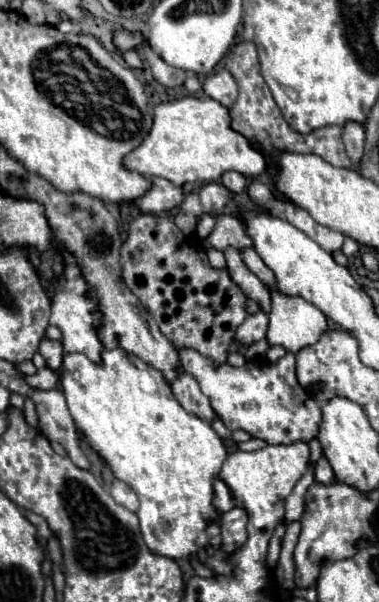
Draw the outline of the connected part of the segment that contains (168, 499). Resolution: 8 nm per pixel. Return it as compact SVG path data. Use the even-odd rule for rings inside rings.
M120 347L104 349L98 365L82 353L66 353L62 365L62 389L74 423L82 429L88 445L112 467L116 479L128 483L138 493L140 509L136 515L148 549L154 555L170 559L188 559L208 543L218 549L220 515L212 505L212 481L218 477L228 451L208 421L194 417L180 407L162 373ZM140 371L150 373L150 387L140 385Z

